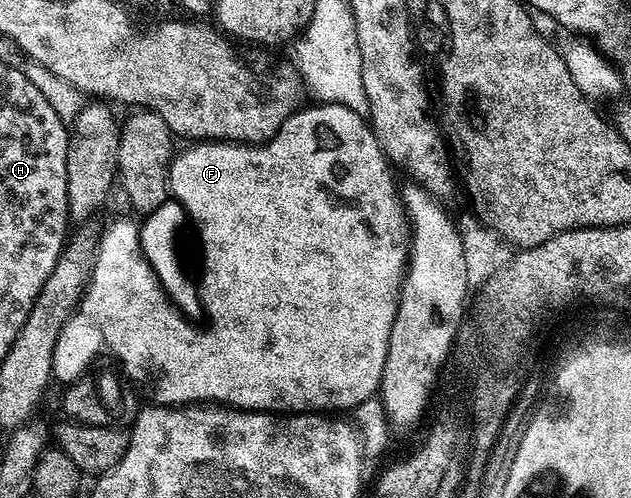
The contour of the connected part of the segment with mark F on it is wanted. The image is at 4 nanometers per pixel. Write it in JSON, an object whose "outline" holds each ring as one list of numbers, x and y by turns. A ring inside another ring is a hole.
{"outline":[[320,103,319,108,310,108,304,106,298,112,294,112,291,117,281,126,281,130,272,140,267,141,262,146,240,146,234,142,199,142,194,146,187,146,183,153,176,155,171,161,171,175,169,177,169,192,172,197,180,204,189,217,190,223,195,223,199,227,199,244,203,247,203,277,197,280,199,297,202,300,203,310,206,319,211,319,211,325,204,332,198,332,194,323,184,319,182,313,175,308,174,304,168,299,162,286,159,284,155,272,148,264,139,244,139,231,137,224,131,220,119,220,116,224,111,224,107,228,107,233,101,236,101,241,97,246,95,256,95,268,91,272,91,283,87,286,87,291,83,293,82,300,79,301,79,307,75,313,67,319,65,326,61,330,61,334,57,338,57,346,53,346,53,366,51,367,51,375,56,381,70,382,79,379,88,371,87,363,95,356,95,351,104,344,117,359,123,363,123,368,127,371,126,379,128,381,136,380,149,395,152,396,154,403,159,406,195,406,200,402,214,402,219,406,230,406,240,410,250,410,252,412,269,412,272,414,331,414,336,410,334,408,346,408,352,410,366,399,374,397,379,391,379,383,383,377,383,367,385,366,385,358,387,357,387,347,389,346,389,334,393,326,393,318,397,314,397,306,399,305,399,291,403,288,403,278,409,267,409,245,412,239,411,225,407,215,407,209,403,206,403,198,400,189,395,189,395,180,391,177,393,173,392,165,389,163,386,154,383,153,383,147,379,145,374,131,366,119,360,113,349,110,340,104,324,104]]}

